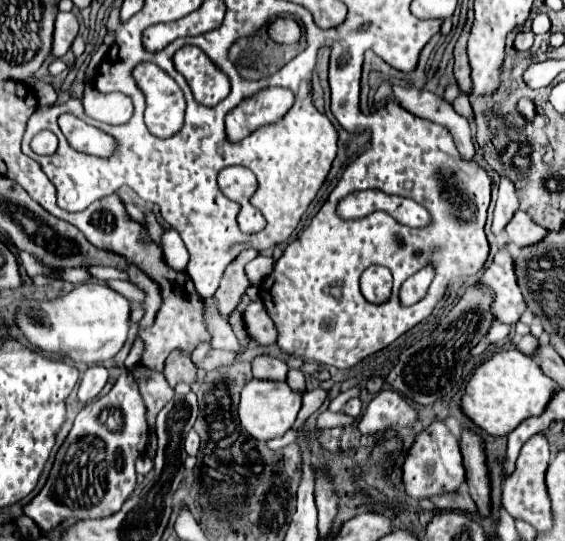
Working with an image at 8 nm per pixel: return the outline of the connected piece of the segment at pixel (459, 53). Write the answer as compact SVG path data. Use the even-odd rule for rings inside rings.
M468 29L462 31L456 47L454 47L454 75L458 79L458 85L462 91L470 93L472 81L470 81L470 63L468 63L468 53L466 53L466 41L468 41Z

